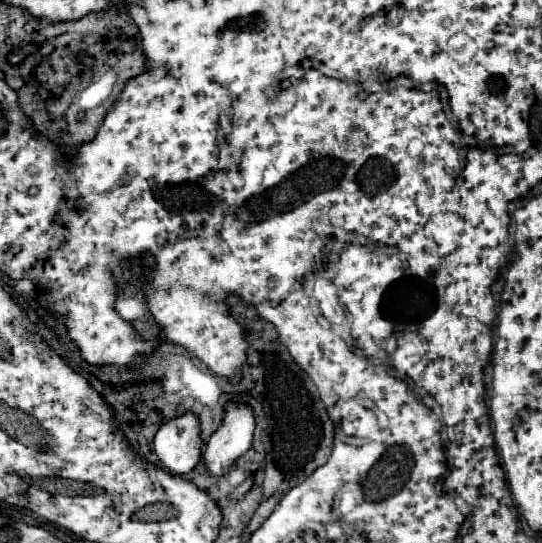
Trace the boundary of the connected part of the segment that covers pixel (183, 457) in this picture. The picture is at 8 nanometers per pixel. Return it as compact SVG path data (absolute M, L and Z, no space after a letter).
M192 410L168 420L154 436L154 452L172 474L190 472L202 458L200 416Z

